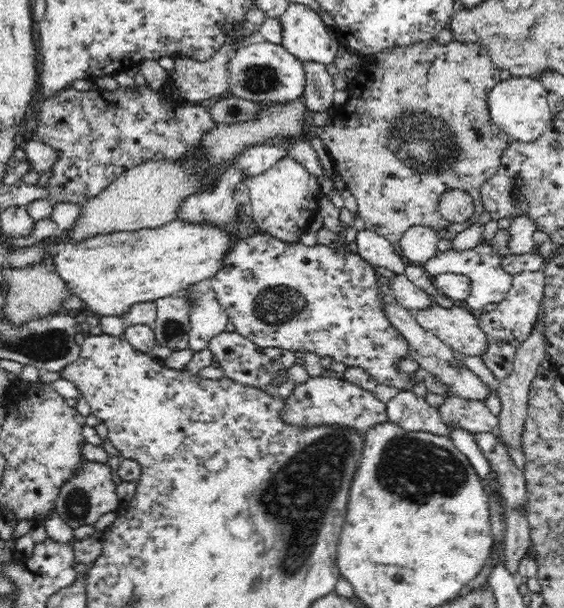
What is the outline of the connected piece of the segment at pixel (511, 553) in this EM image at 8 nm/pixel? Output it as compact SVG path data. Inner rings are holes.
M525 505L510 509L508 514L506 538L504 541L504 560L511 573L517 571L519 561L526 554L530 542L530 526Z

